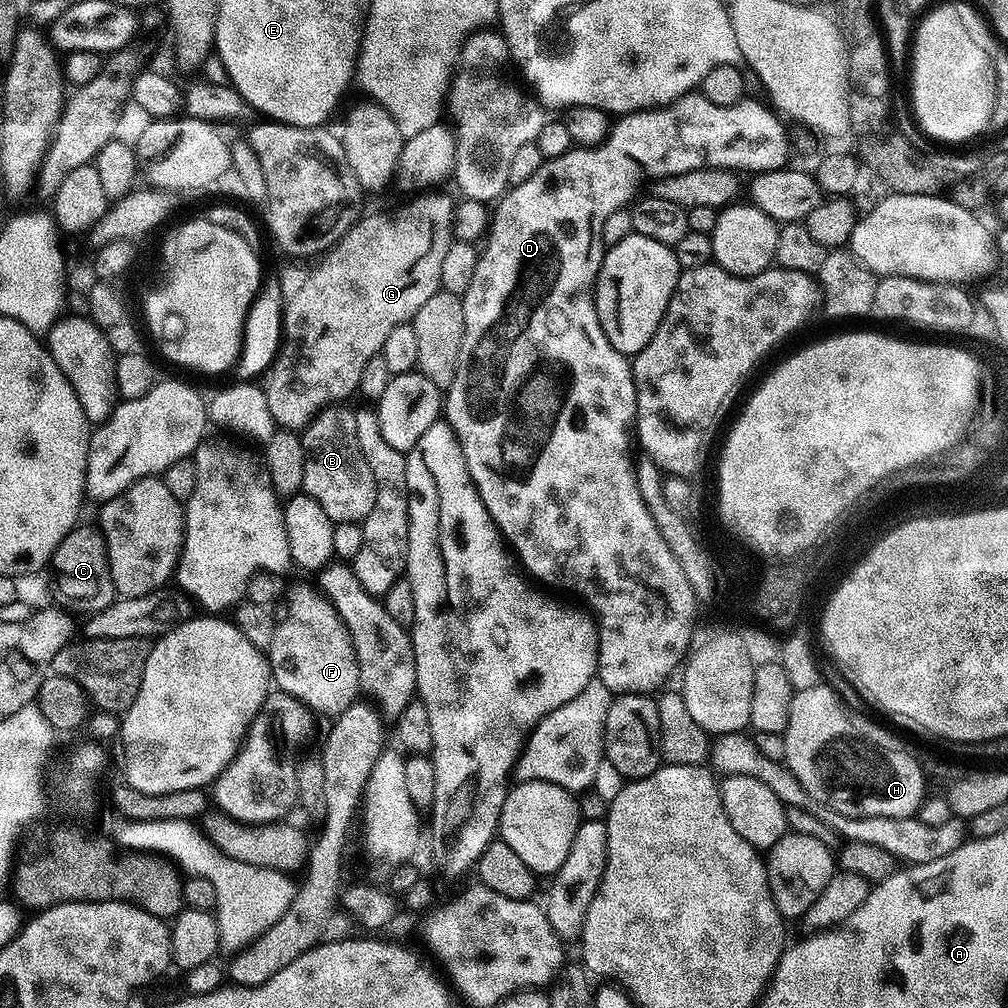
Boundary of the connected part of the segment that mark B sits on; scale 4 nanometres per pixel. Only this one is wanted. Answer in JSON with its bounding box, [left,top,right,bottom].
[302,402,374,524]

